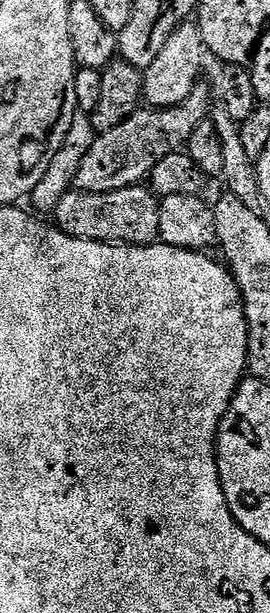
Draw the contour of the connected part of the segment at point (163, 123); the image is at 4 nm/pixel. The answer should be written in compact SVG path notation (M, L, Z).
M198 83L181 105L172 105L166 109L135 108L117 126L94 136L91 147L76 171L74 188L78 192L106 193L140 184L159 159L178 152L190 138L193 129L210 116L209 101L211 105L210 86Z

